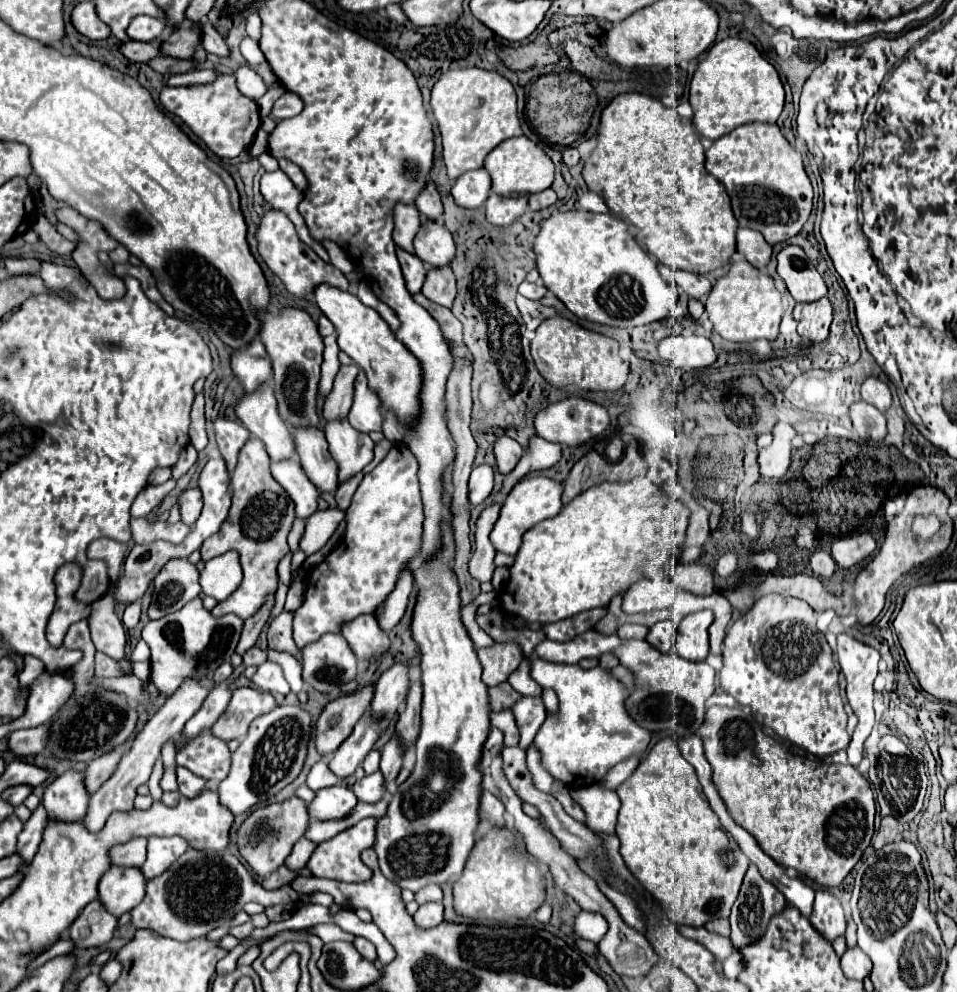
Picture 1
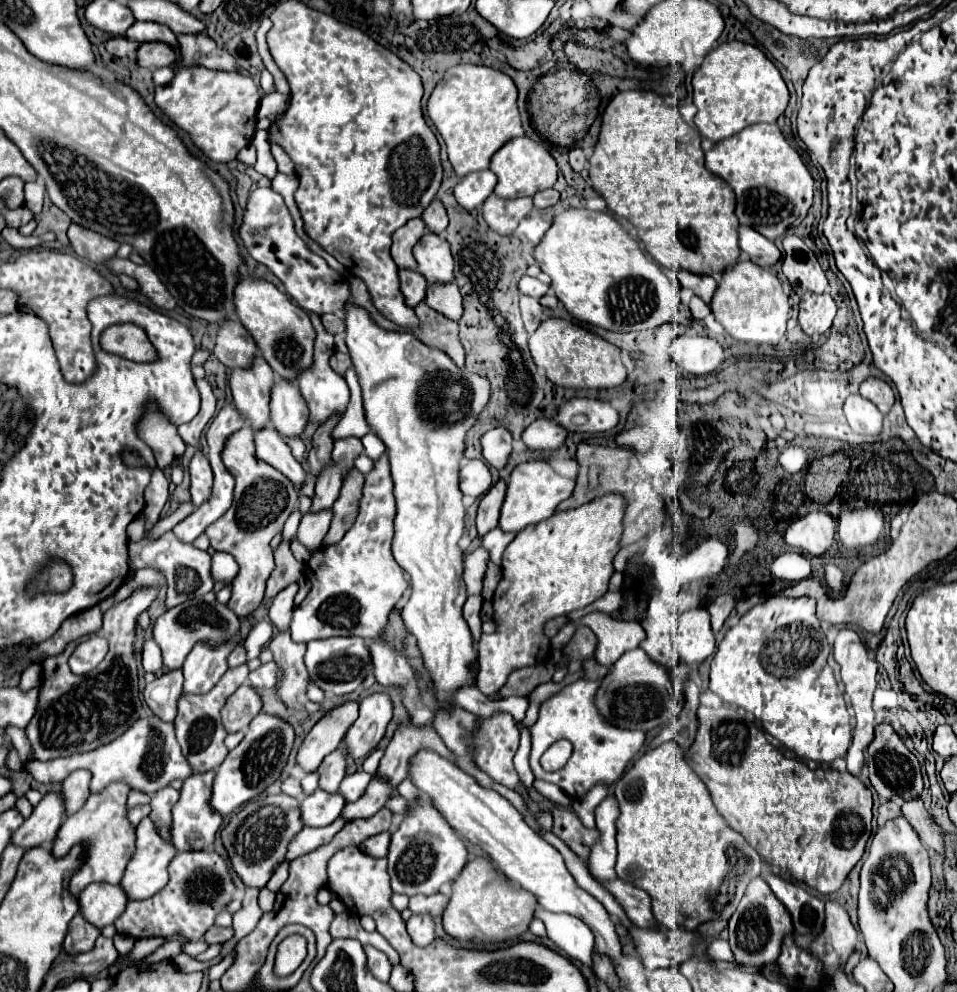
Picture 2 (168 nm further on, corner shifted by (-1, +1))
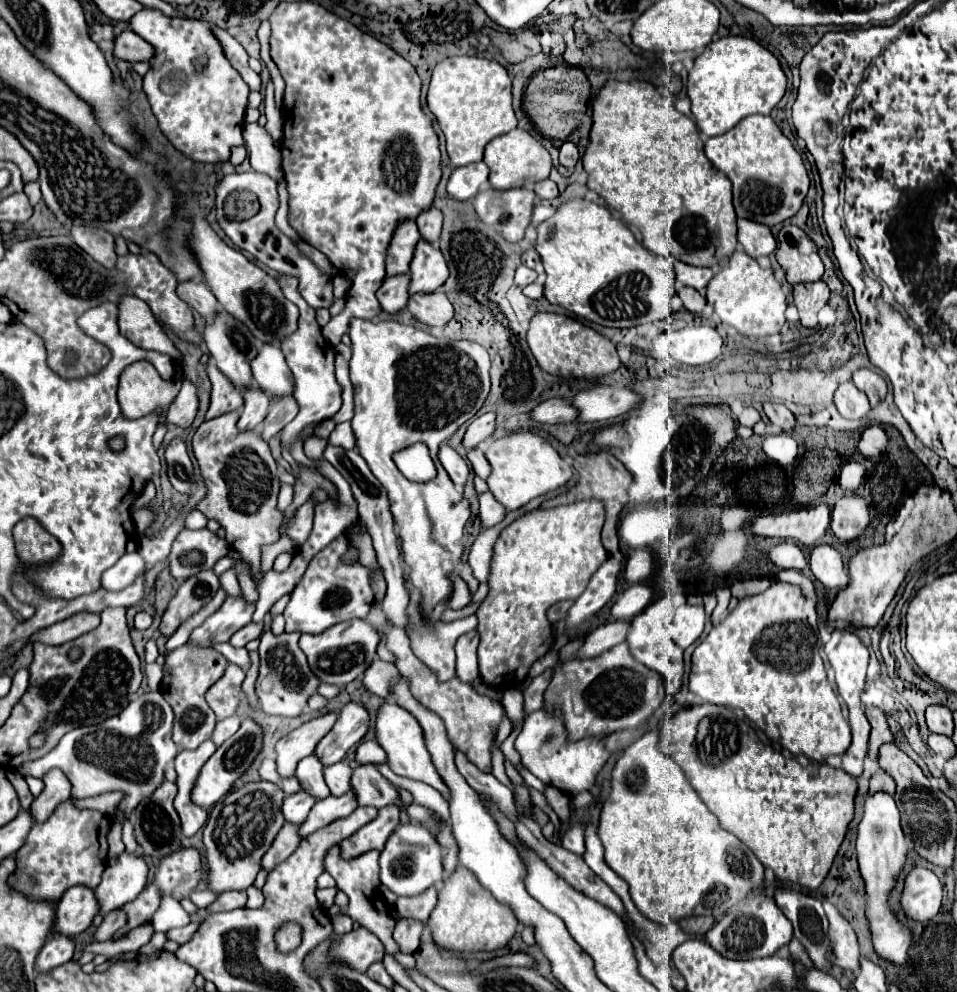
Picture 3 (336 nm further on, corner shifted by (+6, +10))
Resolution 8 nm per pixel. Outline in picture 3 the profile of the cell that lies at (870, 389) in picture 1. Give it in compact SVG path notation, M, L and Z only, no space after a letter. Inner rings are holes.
M858 369L854 373L852 381L854 381L854 385L860 391L866 393L866 397L868 397L868 401L870 401L872 407L876 407L880 401L884 401L886 391L888 391L888 385L886 385L886 381L878 373L874 373L870 369Z

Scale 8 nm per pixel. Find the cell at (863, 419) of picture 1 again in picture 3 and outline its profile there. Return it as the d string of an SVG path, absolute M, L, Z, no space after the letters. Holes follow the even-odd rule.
M852 381L842 383L834 393L834 403L844 419L864 419L870 411L866 395Z

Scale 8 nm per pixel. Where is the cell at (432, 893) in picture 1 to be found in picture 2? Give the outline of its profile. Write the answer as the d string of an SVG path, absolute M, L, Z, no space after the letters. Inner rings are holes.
M431 894L431 896L413 896L409 900L409 910L413 914L427 914L431 918L439 918L447 906L449 898L445 894Z

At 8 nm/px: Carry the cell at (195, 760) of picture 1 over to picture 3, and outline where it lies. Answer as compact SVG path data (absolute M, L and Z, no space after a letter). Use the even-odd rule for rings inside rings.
M184 645L166 657L160 691L164 693L164 699L174 709L172 739L180 749L196 749L204 741L212 739L216 727L216 715L212 713L204 695L224 675L226 667L228 667L228 659L214 649L208 653L196 653L196 649L188 649L188 645Z

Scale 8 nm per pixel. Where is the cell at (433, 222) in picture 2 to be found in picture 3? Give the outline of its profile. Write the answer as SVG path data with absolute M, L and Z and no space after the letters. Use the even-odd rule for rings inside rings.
M434 205L426 211L422 211L418 217L416 217L416 223L418 223L418 229L420 229L420 235L422 239L430 241L430 243L436 243L438 237L440 237L440 231L442 231L442 213L440 209L436 209Z

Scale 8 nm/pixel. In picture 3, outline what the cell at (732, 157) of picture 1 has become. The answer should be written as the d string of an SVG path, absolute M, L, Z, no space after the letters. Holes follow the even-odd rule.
M748 115L724 135L710 137L704 145L706 157L732 181L734 209L738 217L774 227L798 213L810 179L800 153L780 127L766 115Z

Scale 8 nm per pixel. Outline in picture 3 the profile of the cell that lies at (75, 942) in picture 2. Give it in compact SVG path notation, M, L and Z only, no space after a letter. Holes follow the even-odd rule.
M52 933L36 959L36 967L38 971L46 973L48 969L54 969L70 961L72 955L74 955L74 939L60 933Z

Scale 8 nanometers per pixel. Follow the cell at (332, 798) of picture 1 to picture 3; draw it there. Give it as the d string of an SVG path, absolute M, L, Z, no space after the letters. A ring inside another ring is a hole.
M298 791L294 795L288 795L284 799L284 805L282 805L282 811L284 811L286 821L298 823L298 825L304 823L306 817L308 817L308 813L310 813L310 809L314 807L316 801L318 799L312 797L310 793L306 793L306 791Z

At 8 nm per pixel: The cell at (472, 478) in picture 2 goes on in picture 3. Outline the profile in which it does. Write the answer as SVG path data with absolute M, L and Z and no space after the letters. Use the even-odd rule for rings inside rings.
M448 443L440 445L438 457L440 457L444 469L448 471L450 479L454 481L454 485L456 485L458 489L462 489L464 483L466 483L466 479L468 479L468 475L470 475L470 465L468 465L468 461L466 461L462 455L458 455L458 451L452 449Z

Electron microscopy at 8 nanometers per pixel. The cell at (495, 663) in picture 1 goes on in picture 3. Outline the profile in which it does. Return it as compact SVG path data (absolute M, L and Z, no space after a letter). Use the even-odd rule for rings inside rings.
M584 499L570 505L560 505L552 509L536 509L530 511L516 521L512 521L508 527L502 529L496 545L494 545L494 557L492 557L492 569L490 569L490 581L488 581L488 595L482 601L480 609L476 611L478 617L478 633L480 633L480 645L478 645L478 667L480 677L484 683L492 687L510 687L518 685L526 679L530 665L544 657L544 653L552 645L552 627L546 619L546 609L558 601L576 599L586 589L590 577L596 573L596 569L608 561L608 551L604 549L600 541L600 531L604 525L604 503L598 499Z

